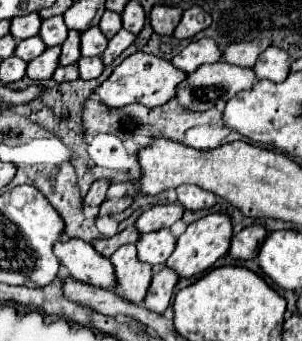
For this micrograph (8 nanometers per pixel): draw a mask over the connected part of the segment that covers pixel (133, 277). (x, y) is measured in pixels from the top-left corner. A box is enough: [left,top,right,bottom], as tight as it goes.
[110,244,150,304]

